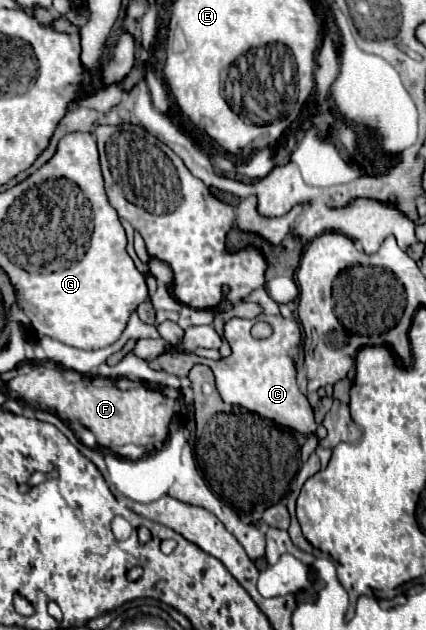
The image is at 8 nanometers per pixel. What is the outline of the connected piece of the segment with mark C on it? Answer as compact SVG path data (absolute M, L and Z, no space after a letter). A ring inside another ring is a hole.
M262 314L256 320L232 318L224 326L224 334L232 342L232 356L230 358L206 360L206 358L198 358L192 352L168 350L168 352L160 354L158 358L154 358L150 362L150 366L154 370L166 370L176 376L188 376L188 372L194 364L206 364L212 368L212 372L216 376L216 386L218 386L218 392L224 402L242 406L250 412L256 412L264 418L270 418L280 426L286 426L294 432L300 432L302 436L312 434L318 428L318 424L314 420L314 410L312 410L310 402L306 400L306 396L298 388L294 360L288 350L288 342L302 342L302 332L300 332L298 322L288 320L284 316L266 316L266 314ZM258 320L264 320L272 326L274 332L270 338L254 340L250 336L250 326L254 326L254 322L258 322Z

